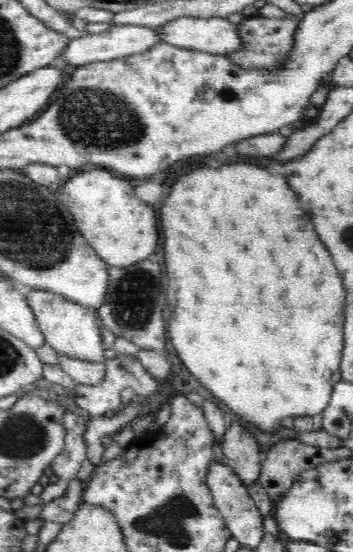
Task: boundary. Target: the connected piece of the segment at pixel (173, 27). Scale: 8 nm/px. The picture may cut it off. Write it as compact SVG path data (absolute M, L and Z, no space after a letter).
M178 17L153 29L158 40L174 47L226 55L241 46L234 23L221 17Z

